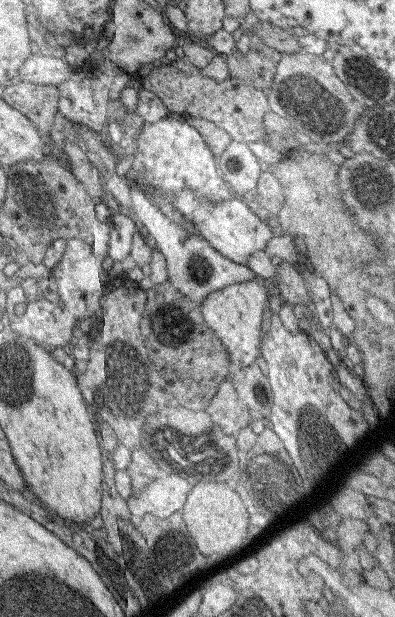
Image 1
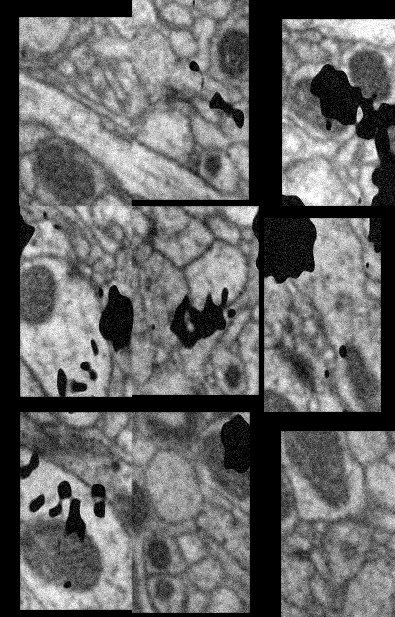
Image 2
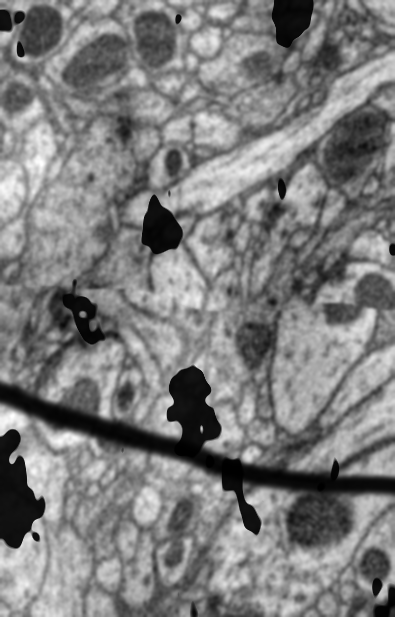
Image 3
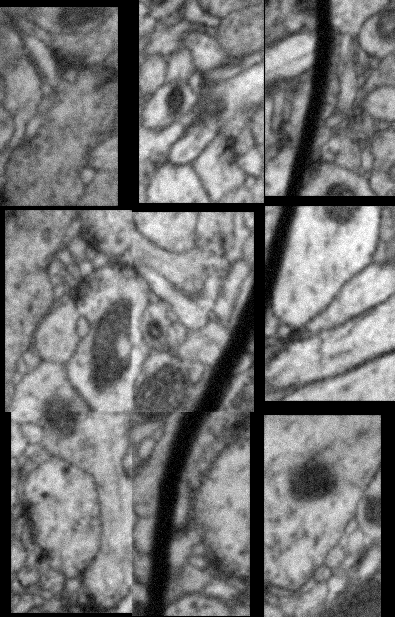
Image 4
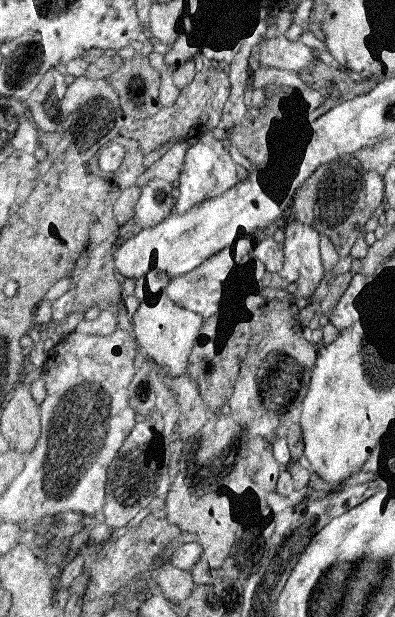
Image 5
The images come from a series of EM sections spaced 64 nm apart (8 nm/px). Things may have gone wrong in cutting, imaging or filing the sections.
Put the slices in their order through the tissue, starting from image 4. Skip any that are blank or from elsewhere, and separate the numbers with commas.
4, 3, 2, 5, 1

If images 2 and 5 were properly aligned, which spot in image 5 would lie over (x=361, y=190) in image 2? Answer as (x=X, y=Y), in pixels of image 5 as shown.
(x=30, y=179)

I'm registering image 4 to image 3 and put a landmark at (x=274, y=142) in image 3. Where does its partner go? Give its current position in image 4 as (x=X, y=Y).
(x=273, y=56)

